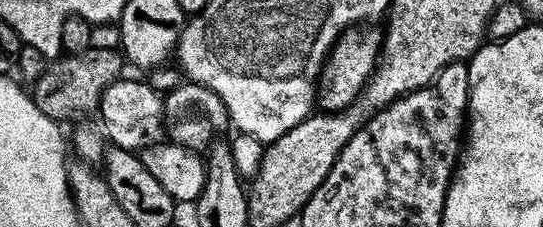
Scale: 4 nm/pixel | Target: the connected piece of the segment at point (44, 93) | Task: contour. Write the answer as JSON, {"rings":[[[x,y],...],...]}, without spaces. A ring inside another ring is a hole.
{"rings":[[[94,45],[82,54],[66,53],[47,62],[43,75],[32,83],[32,98],[40,113],[55,121],[78,121],[83,118],[81,115],[90,115],[93,111],[95,114],[108,85],[112,85],[123,74],[123,56],[115,48],[114,51],[110,47]]]}

